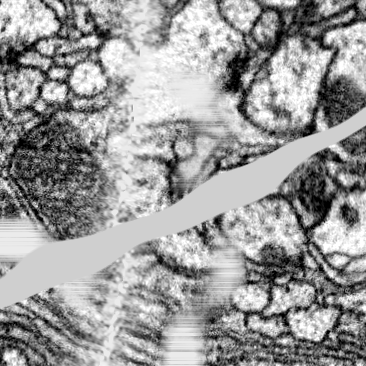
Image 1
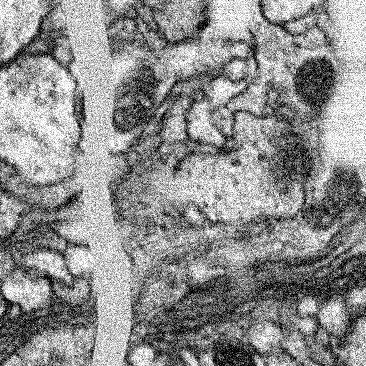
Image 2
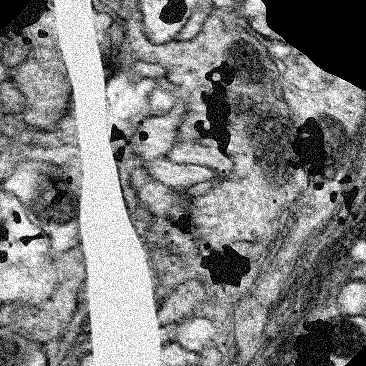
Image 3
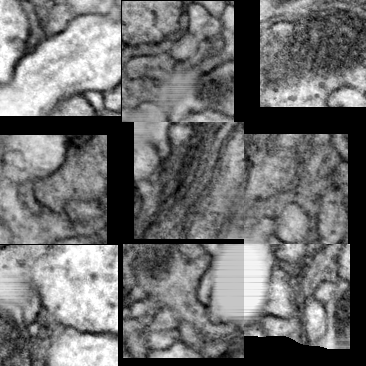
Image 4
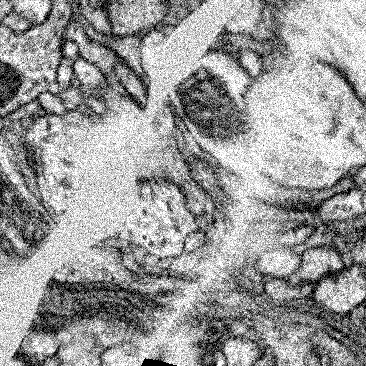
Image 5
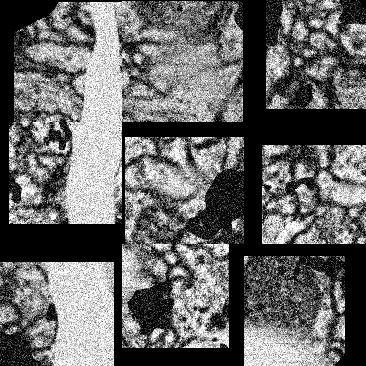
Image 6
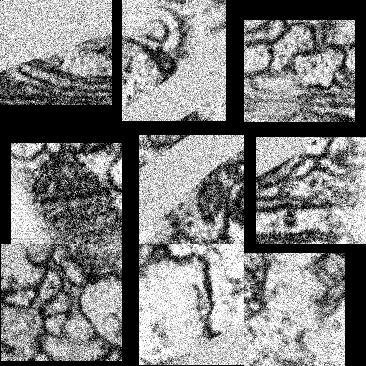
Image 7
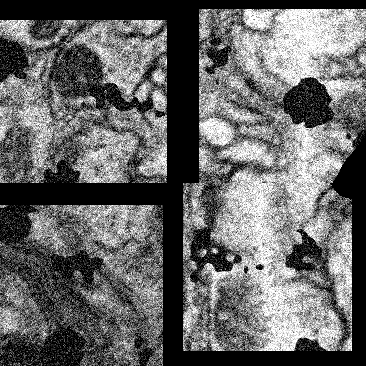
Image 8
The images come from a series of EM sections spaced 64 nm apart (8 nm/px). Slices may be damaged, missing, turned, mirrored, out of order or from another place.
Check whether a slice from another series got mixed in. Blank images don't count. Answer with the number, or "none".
6

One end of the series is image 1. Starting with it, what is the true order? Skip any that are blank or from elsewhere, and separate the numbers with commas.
1, 7, 4, 3, 2, 8, 5

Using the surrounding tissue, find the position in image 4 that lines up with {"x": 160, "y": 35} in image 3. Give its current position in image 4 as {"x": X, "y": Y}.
{"x": 215, "y": 313}

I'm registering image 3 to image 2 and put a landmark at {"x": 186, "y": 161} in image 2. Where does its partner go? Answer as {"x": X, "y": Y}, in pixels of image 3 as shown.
{"x": 195, "y": 207}

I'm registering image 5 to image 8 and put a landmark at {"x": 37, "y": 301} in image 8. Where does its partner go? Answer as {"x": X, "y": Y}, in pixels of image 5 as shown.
{"x": 127, "y": 331}

